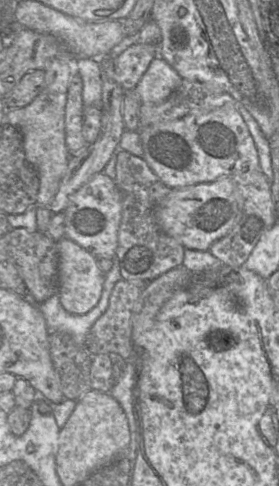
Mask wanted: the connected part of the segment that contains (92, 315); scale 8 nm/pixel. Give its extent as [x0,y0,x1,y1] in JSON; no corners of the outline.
[37,261,122,346]

